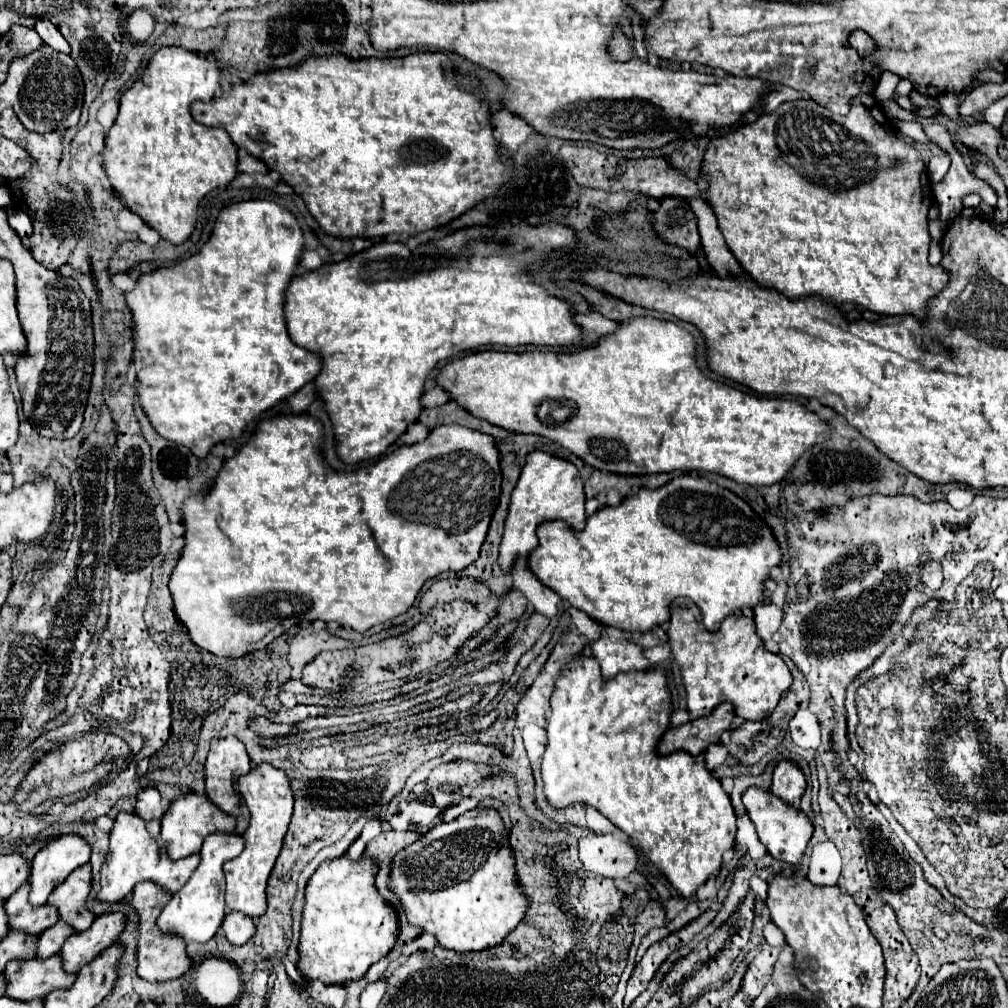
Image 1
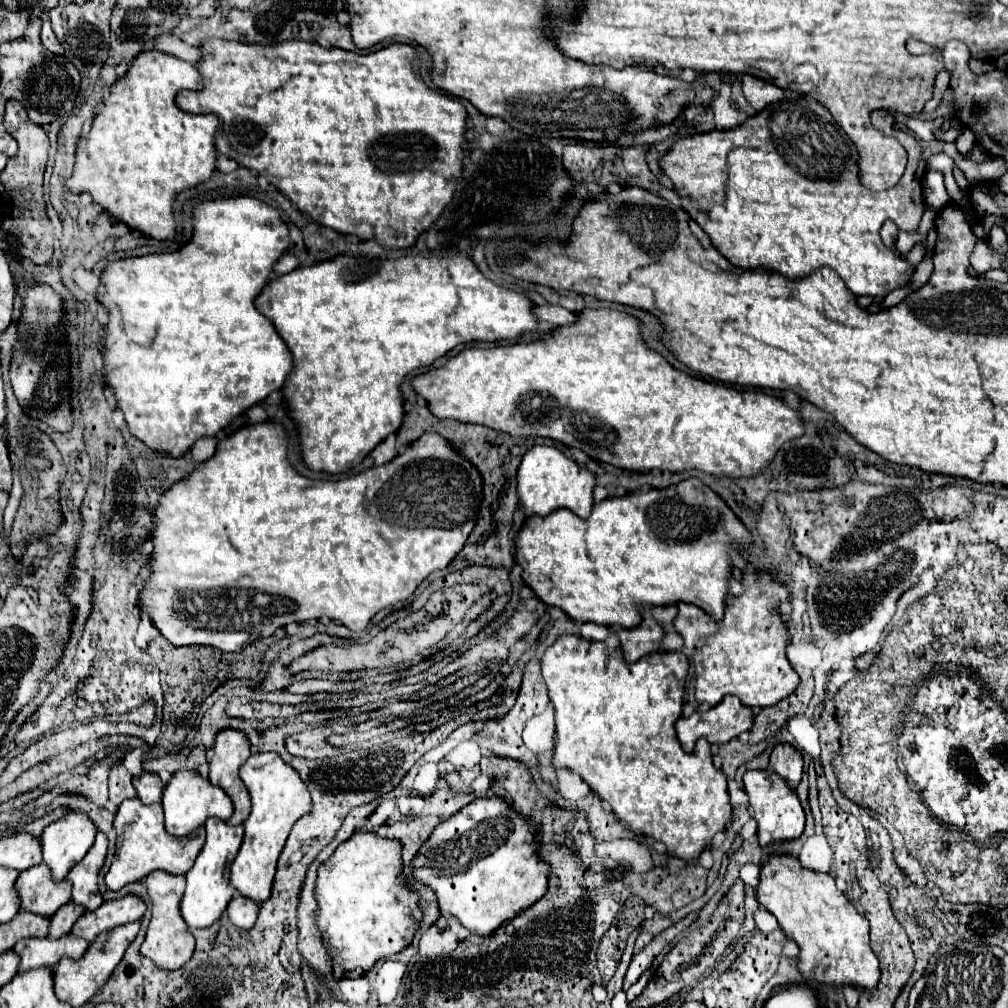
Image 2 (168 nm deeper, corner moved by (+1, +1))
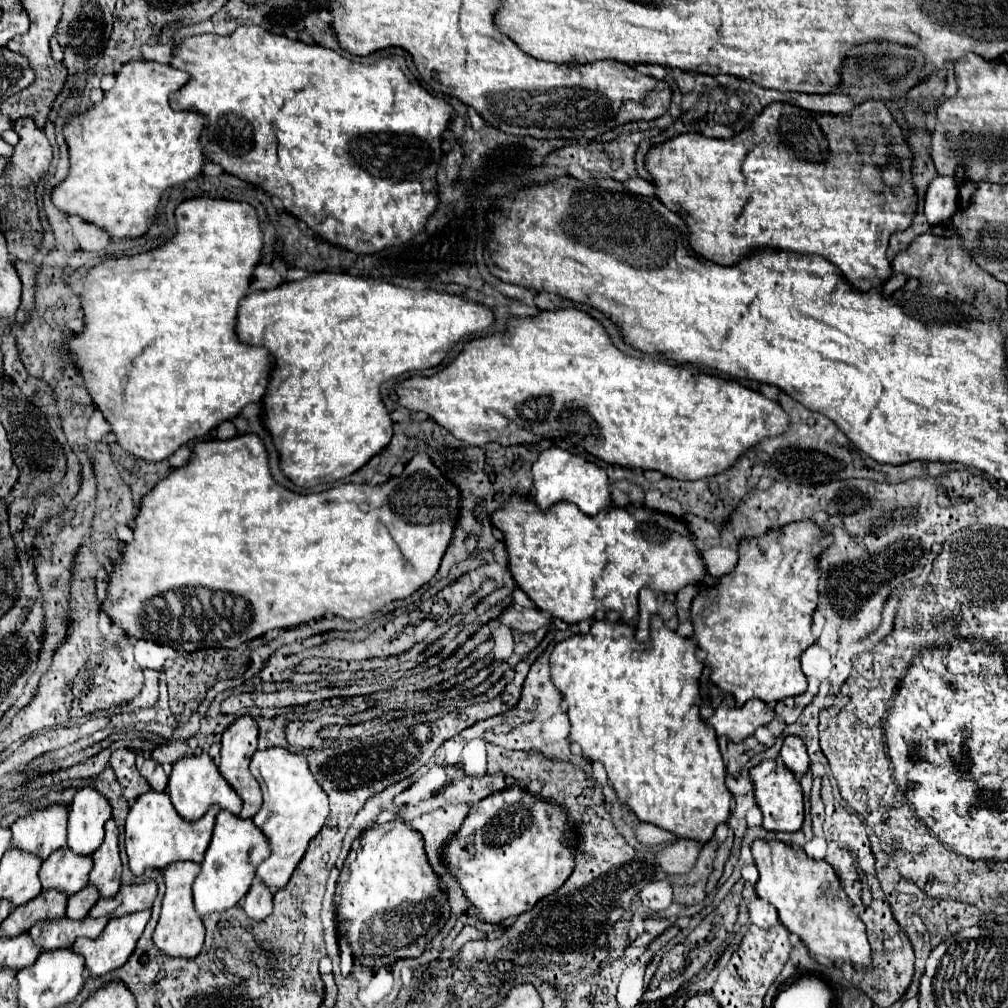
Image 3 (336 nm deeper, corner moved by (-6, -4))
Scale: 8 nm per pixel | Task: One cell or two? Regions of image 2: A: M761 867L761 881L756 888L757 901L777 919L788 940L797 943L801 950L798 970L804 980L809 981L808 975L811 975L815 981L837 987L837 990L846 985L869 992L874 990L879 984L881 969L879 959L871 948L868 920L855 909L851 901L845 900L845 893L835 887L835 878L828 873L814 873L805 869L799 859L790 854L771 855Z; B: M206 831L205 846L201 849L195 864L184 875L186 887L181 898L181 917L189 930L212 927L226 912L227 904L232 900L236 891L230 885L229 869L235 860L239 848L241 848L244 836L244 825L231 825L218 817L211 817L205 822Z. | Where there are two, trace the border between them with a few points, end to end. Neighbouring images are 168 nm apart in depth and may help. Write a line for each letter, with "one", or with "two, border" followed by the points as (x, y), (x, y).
A: one
B: one

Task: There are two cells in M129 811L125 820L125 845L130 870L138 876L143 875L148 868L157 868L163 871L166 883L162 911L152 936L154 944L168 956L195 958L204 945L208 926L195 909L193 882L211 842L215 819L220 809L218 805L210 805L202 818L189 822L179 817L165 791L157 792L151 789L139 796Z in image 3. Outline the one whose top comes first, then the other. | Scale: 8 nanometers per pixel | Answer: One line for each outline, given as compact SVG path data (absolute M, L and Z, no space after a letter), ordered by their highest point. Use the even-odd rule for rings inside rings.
M150 790L135 800L125 820L126 852L130 870L134 875L143 875L148 868L165 870L174 862L192 861L201 864L211 842L215 819L220 812L218 805L210 805L202 818L186 821L179 817L172 805L170 796L165 792Z
M192 861L174 862L168 865L164 873L164 883L166 883L166 894L162 900L162 911L153 932L153 941L161 952L171 957L195 958L201 952L205 942L207 932L207 922L195 909L193 902L193 882L198 876L200 864Z

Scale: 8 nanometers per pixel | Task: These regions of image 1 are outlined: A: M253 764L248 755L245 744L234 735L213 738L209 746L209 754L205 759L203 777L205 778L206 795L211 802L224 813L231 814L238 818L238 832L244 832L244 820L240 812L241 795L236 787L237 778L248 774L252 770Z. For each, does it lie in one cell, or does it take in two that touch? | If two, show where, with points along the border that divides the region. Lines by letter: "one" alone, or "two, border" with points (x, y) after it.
A: one

